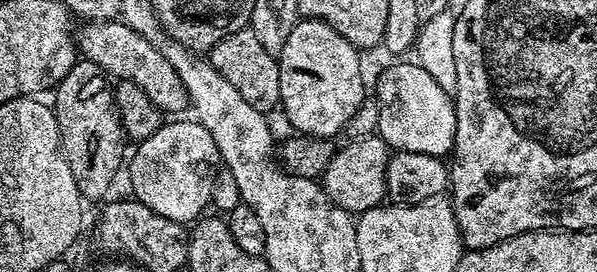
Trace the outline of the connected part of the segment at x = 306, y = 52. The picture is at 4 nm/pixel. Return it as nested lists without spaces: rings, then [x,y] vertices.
[[[298,20],[279,55],[280,107],[298,133],[333,138],[336,132],[344,133],[348,129],[349,120],[367,100],[365,80],[361,77],[361,56],[357,47],[327,22]]]

